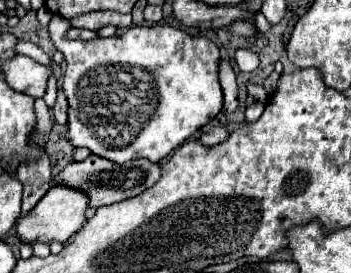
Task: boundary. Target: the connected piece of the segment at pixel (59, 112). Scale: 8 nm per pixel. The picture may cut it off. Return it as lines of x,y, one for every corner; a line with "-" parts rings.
62,92
58,94
58,100
56,100
56,106
52,108
52,112
54,112
54,120
58,124
66,124
68,122
68,100
66,100
66,96

